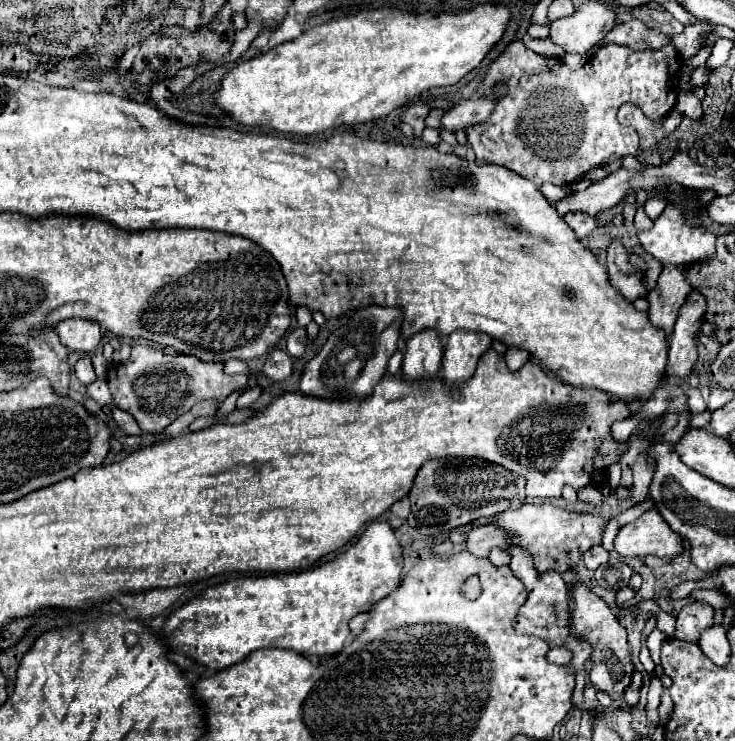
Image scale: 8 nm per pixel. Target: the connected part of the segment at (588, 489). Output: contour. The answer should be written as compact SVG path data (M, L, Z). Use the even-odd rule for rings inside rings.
M586 485L586 487L582 487L582 489L578 491L578 497L580 497L582 501L594 505L594 507L600 507L600 505L602 505L602 495L600 495L598 487L594 487L594 485Z

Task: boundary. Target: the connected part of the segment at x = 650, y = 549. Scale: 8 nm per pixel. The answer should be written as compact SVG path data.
M656 509L646 511L636 521L620 527L614 539L614 551L622 557L674 557L684 551L676 535Z

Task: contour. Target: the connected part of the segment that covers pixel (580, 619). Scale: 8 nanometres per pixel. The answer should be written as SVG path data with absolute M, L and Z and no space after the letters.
M574 579L570 583L570 595L572 595L572 607L570 607L570 631L574 637L584 639L592 647L592 671L590 681L596 689L602 689L606 693L618 695L628 687L628 681L632 679L634 665L628 653L626 643L626 629L618 623L616 615L610 611L606 601L602 601L598 595L594 595L582 581Z

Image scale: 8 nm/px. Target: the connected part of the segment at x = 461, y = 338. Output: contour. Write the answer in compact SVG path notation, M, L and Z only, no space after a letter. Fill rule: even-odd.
M454 331L444 339L444 357L442 357L442 379L458 389L466 379L470 379L476 371L478 359L490 349L492 339L488 335L470 333L470 331Z

